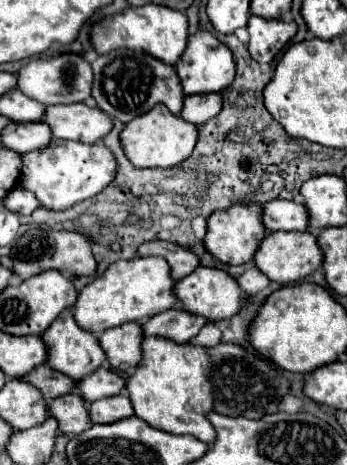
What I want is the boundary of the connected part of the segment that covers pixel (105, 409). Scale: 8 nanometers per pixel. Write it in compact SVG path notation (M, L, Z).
M118 393L114 397L106 397L106 399L90 403L88 415L90 415L92 423L114 423L114 421L120 421L134 413L132 413L132 403L128 401L128 395Z

